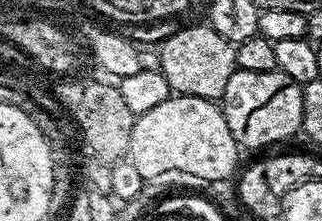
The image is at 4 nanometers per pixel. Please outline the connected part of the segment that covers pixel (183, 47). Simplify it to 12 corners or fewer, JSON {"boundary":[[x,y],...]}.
{"boundary":[[210,24],[179,29],[157,62],[172,90],[222,98],[235,45]]}

